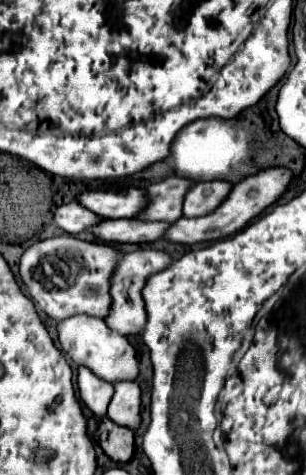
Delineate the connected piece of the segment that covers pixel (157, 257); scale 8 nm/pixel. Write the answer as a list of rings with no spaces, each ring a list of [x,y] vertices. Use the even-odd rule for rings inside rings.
[[[139,249],[133,253],[125,253],[117,265],[117,273],[115,279],[111,279],[111,297],[113,297],[113,305],[111,305],[111,313],[107,315],[105,323],[119,335],[137,335],[143,333],[147,317],[143,315],[143,297],[141,291],[147,283],[147,279],[163,269],[167,269],[173,263],[173,257],[165,251],[157,251],[157,249]]]

